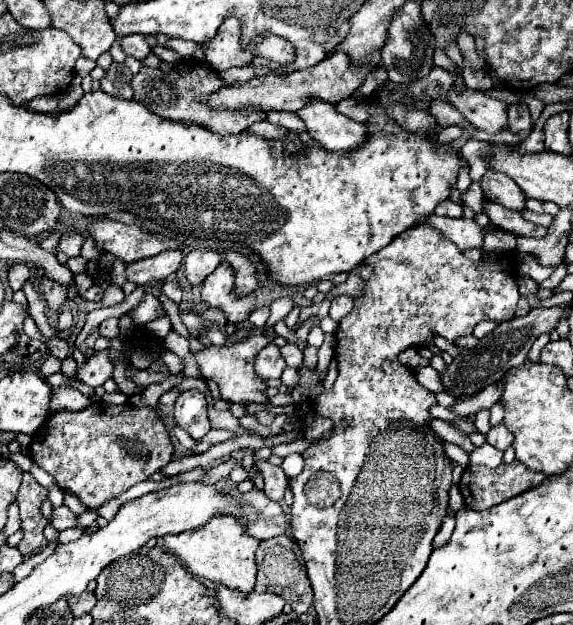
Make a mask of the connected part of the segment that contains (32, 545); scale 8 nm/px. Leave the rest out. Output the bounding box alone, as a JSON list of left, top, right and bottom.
[17,474,47,556]

